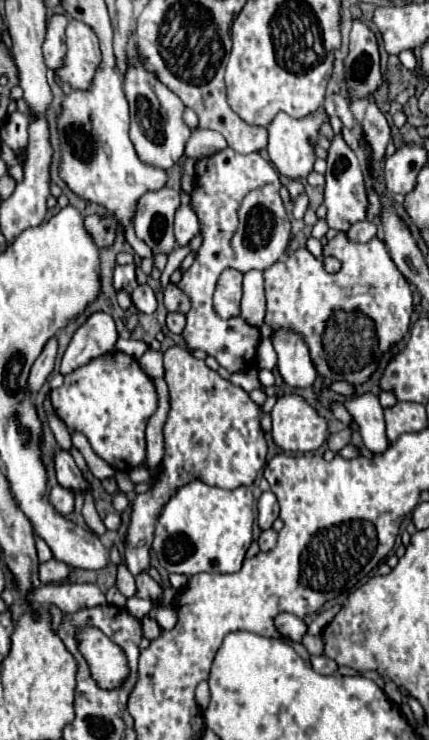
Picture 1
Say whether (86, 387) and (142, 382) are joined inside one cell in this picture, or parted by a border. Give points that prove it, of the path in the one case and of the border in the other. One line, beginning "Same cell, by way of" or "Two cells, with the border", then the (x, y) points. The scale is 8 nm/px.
Same cell, by way of (120, 403), (128, 389)

